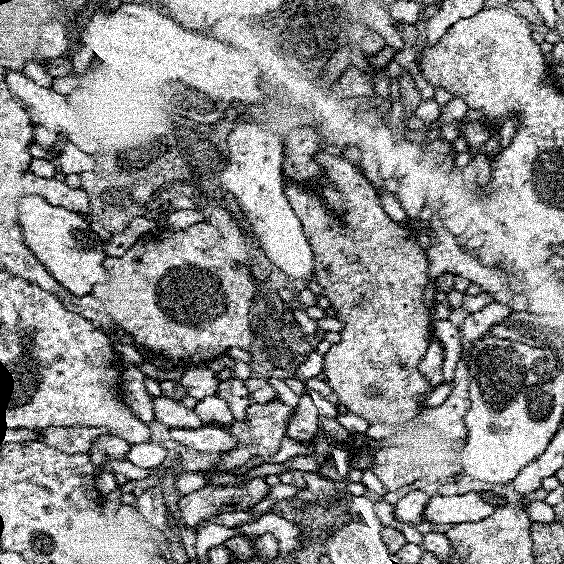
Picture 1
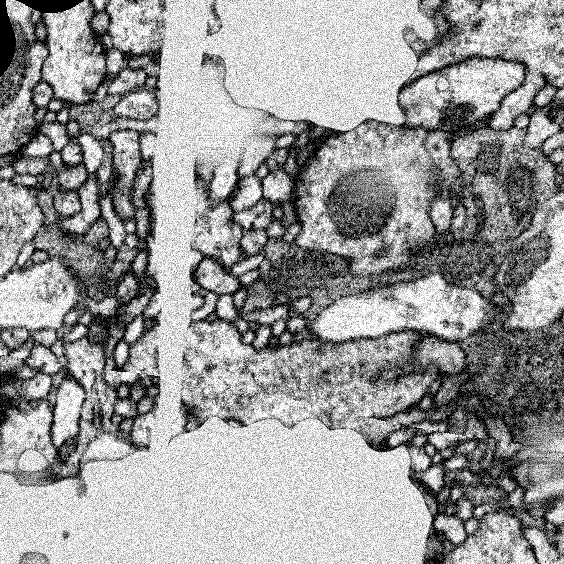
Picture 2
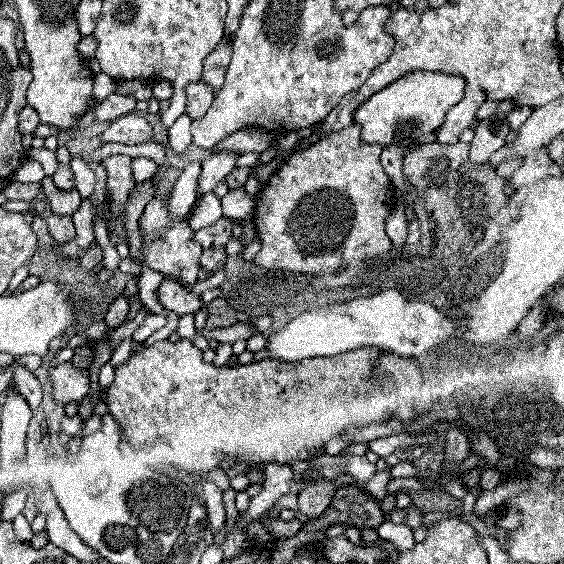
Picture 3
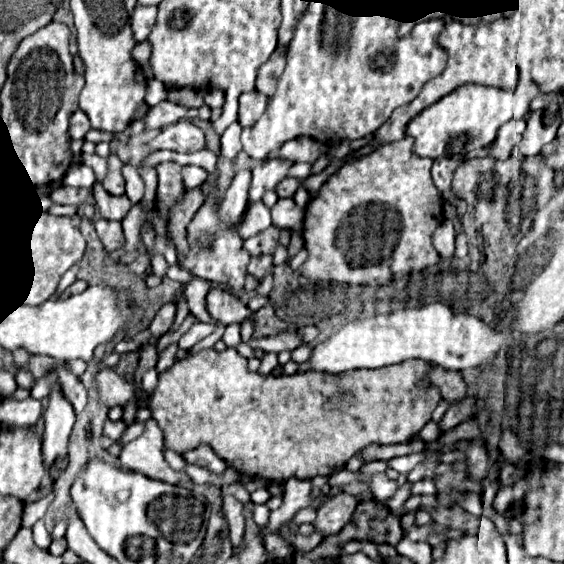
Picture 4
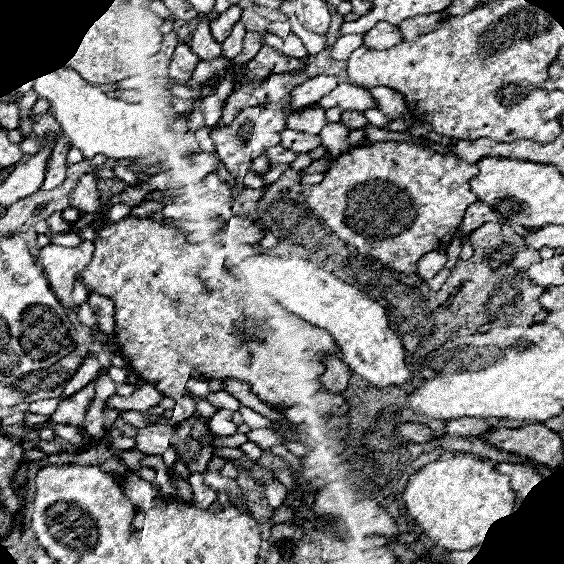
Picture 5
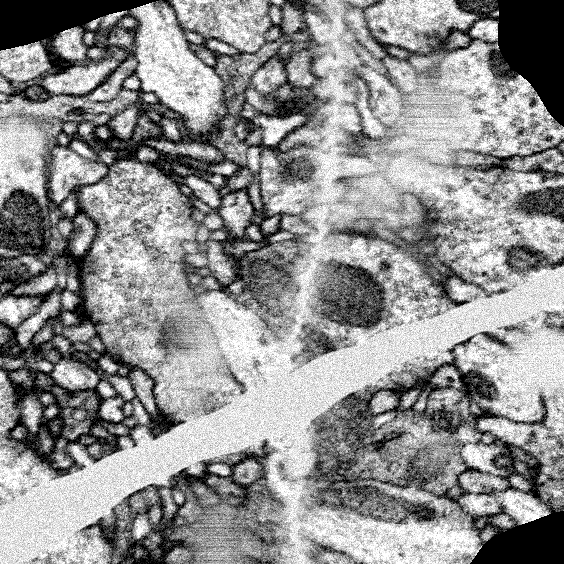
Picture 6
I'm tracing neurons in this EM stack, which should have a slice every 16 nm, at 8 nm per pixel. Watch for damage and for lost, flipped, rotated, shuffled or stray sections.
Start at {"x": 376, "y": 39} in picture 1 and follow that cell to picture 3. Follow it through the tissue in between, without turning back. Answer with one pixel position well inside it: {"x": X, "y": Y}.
{"x": 491, "y": 478}

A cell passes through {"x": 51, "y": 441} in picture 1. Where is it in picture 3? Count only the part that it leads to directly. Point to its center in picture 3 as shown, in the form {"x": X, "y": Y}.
{"x": 217, "y": 63}

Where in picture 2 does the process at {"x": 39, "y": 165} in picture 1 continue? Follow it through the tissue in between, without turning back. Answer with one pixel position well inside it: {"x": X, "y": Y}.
{"x": 545, "y": 96}

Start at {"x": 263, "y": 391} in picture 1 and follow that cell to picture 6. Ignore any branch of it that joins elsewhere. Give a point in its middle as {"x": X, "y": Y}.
{"x": 291, "y": 223}

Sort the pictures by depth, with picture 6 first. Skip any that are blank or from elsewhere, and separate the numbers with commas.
6, 5, 4, 3, 2, 1

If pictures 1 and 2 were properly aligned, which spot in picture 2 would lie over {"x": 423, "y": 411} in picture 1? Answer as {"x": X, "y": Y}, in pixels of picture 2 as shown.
{"x": 184, "y": 410}

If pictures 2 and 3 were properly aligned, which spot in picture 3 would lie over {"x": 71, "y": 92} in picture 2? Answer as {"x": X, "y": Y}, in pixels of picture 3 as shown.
{"x": 58, "y": 117}

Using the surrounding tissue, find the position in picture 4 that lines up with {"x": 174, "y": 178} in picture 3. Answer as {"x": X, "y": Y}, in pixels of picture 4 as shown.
{"x": 223, "y": 186}

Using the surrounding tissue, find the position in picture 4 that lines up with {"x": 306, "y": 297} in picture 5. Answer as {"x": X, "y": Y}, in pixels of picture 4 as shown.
{"x": 376, "y": 348}

